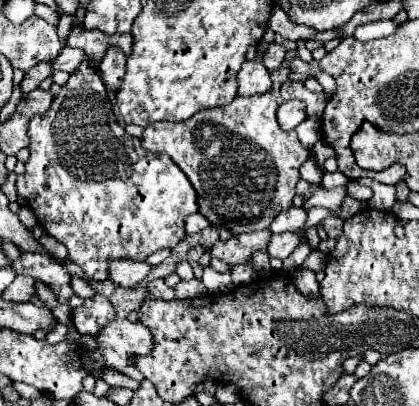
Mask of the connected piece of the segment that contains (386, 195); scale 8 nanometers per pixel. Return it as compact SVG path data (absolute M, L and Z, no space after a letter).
M356 179L360 185L368 185L374 191L374 197L368 201L370 207L380 209L380 211L390 211L392 205L396 203L394 199L394 185L382 185L374 183L372 179Z

